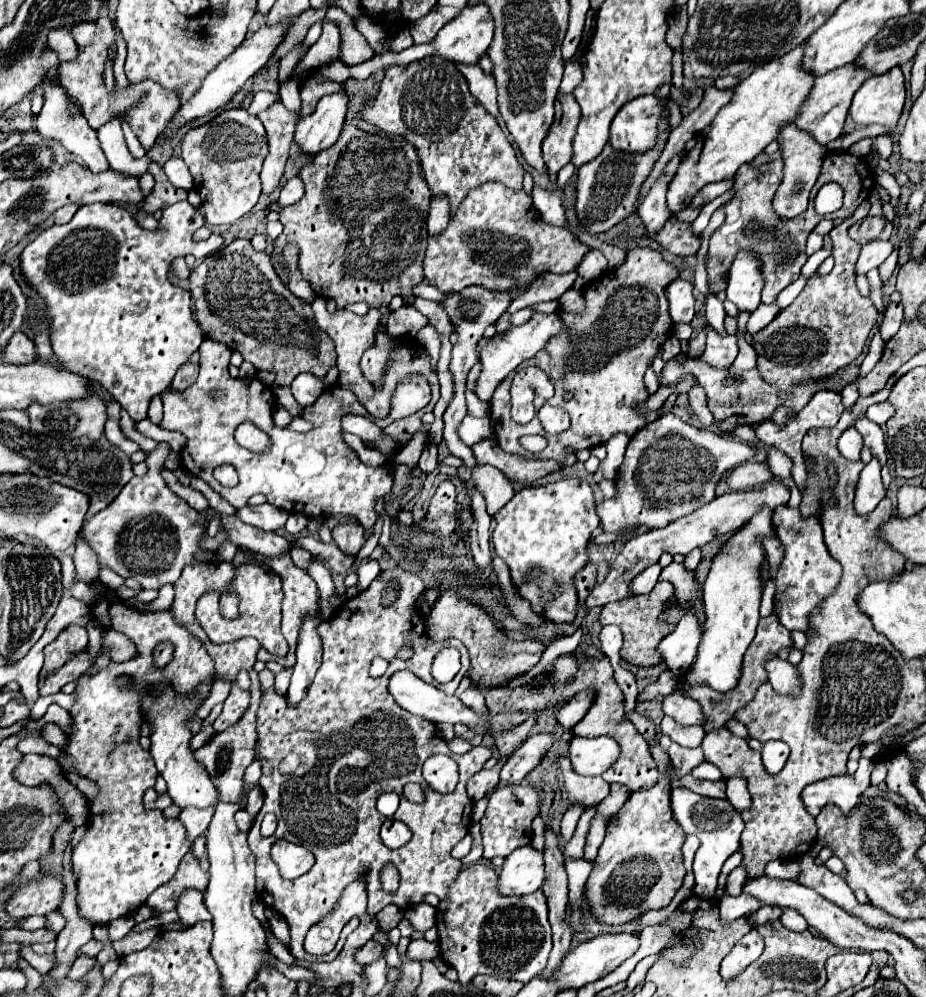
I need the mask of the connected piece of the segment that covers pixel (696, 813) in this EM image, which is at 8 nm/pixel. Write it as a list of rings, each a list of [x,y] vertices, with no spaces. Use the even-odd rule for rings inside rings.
[[[688,788],[672,790],[672,812],[674,812],[676,822],[682,826],[682,830],[686,834],[696,834],[700,840],[700,848],[696,850],[696,858],[694,858],[694,876],[696,876],[694,894],[698,894],[700,898],[714,898],[718,872],[720,872],[722,864],[740,846],[740,832],[744,830],[740,812],[736,812],[728,800],[700,796]]]

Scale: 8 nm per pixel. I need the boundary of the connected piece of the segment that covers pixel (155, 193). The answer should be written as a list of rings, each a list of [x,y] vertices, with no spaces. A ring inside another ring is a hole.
[[[152,162],[149,166],[148,172],[154,176],[156,184],[152,188],[152,192],[144,198],[142,202],[142,210],[148,212],[148,214],[154,214],[156,210],[162,210],[174,202],[180,202],[180,200],[186,200],[186,190],[182,188],[174,188],[168,180],[166,180],[166,174],[163,169],[156,163]]]

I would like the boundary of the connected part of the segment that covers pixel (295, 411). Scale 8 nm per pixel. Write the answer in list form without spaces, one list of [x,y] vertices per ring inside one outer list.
[[[272,386],[272,392],[276,396],[276,402],[280,406],[284,406],[292,416],[300,416],[302,414],[302,406],[298,406],[298,402],[294,400],[294,396],[292,396],[288,386]]]

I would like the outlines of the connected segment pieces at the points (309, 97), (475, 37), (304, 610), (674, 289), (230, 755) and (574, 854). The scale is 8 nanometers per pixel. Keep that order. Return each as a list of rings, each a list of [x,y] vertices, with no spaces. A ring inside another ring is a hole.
[[[316,80],[306,82],[302,86],[302,90],[300,90],[300,96],[302,96],[302,116],[311,114],[322,96],[334,94],[334,92],[344,92],[342,84],[336,84],[336,82],[322,82],[322,84],[318,84]]]
[[[474,4],[474,6],[466,6],[456,18],[452,18],[436,36],[436,40],[432,44],[422,44],[422,46],[410,46],[408,50],[394,54],[394,52],[386,52],[386,54],[378,54],[378,66],[386,68],[392,64],[410,64],[414,60],[422,60],[426,56],[442,56],[450,62],[462,62],[462,64],[476,64],[478,58],[488,50],[490,42],[494,36],[494,20],[490,10],[486,8],[486,4]]]
[[[280,554],[278,558],[262,558],[262,562],[266,562],[266,566],[270,566],[270,568],[272,568],[276,574],[280,574],[280,578],[282,578],[282,592],[284,592],[284,600],[282,600],[282,634],[284,634],[284,638],[286,638],[290,650],[288,650],[288,654],[286,654],[284,658],[274,658],[272,654],[268,654],[266,650],[260,648],[258,654],[256,654],[256,658],[262,660],[262,662],[274,660],[274,662],[282,664],[284,668],[286,668],[286,666],[294,666],[294,662],[296,662],[294,654],[296,654],[300,624],[302,624],[302,618],[304,618],[306,614],[314,612],[316,602],[318,602],[318,588],[316,588],[316,582],[308,576],[308,572],[302,570],[302,568],[298,568],[298,566],[292,562],[290,554]]]
[[[674,280],[668,288],[668,302],[670,302],[670,316],[674,324],[690,324],[694,318],[694,286],[686,280]]]
[[[252,670],[250,672],[250,706],[248,710],[242,714],[242,718],[238,722],[234,722],[230,728],[226,728],[224,732],[212,736],[200,750],[194,752],[194,756],[198,758],[198,762],[202,762],[206,766],[206,772],[210,774],[210,780],[214,782],[214,788],[218,790],[218,798],[222,798],[222,802],[242,802],[244,800],[244,770],[252,764],[254,760],[254,744],[256,744],[256,710],[260,704],[260,680],[258,680],[258,672]]]
[[[596,806],[588,808],[582,816],[580,816],[580,822],[576,826],[576,832],[572,836],[572,840],[566,844],[564,848],[564,860],[576,860],[582,856],[582,850],[584,850],[584,838],[586,838],[586,832],[588,832],[588,826],[590,826],[590,820],[596,812]]]

